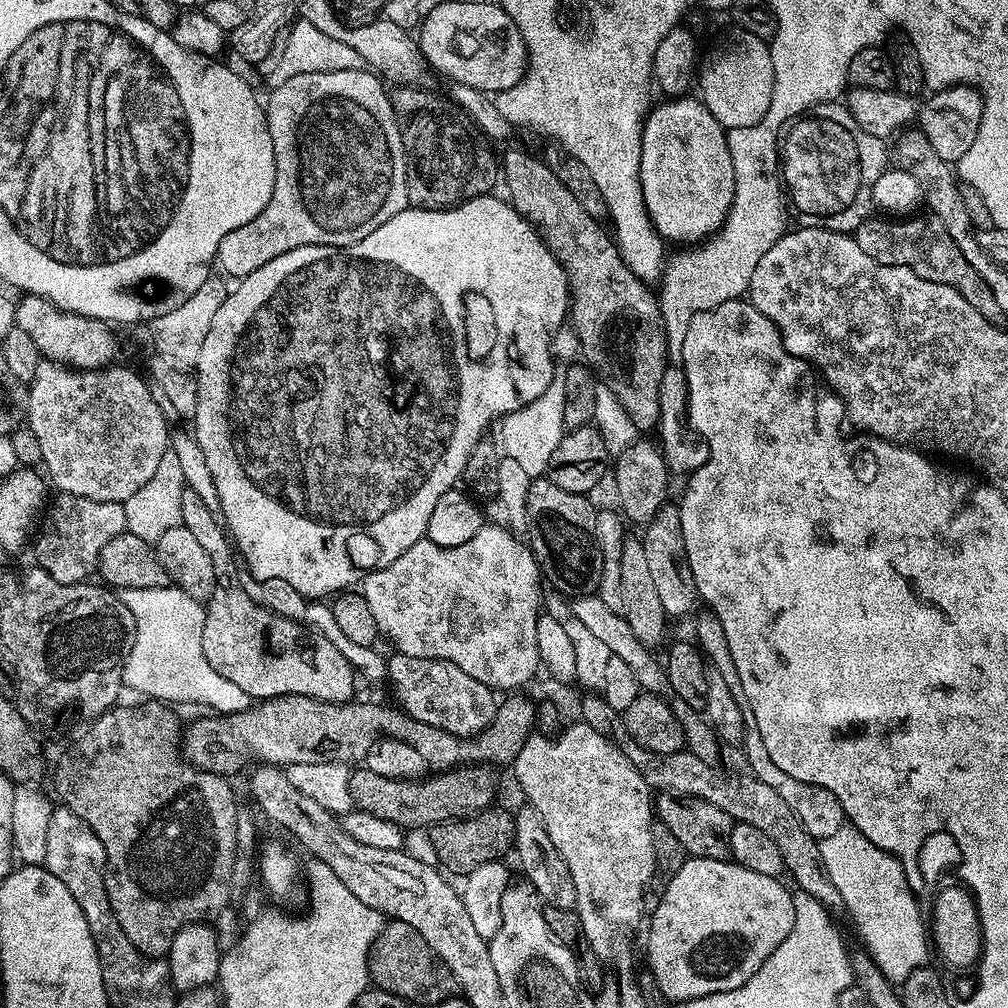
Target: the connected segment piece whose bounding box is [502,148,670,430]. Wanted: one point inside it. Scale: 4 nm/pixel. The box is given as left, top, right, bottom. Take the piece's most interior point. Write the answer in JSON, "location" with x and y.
{"location":[617,318]}

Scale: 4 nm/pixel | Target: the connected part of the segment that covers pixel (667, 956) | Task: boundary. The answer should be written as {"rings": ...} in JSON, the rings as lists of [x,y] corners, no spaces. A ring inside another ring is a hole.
{"rings":[[[694,856],[685,859],[684,865],[678,870],[678,874],[674,874],[674,878],[670,878],[660,904],[657,908],[651,909],[650,912],[652,925],[648,928],[648,962],[646,962],[646,968],[656,976],[658,986],[664,994],[665,1001],[672,1002],[673,1000],[673,1002],[679,1002],[681,1000],[702,998],[710,994],[718,994],[719,992],[729,992],[743,986],[760,969],[762,962],[766,962],[766,958],[770,954],[774,954],[774,950],[782,942],[782,938],[786,938],[786,934],[790,934],[790,930],[794,926],[792,892],[789,889],[784,889],[779,884],[780,882],[777,877],[757,874],[756,871],[746,870],[746,866],[729,862],[727,859],[715,860],[714,858],[706,858],[705,856]]]}

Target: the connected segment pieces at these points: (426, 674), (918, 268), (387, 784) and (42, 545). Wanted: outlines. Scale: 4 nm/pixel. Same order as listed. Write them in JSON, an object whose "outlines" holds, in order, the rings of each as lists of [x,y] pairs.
{"outlines":[[[[399,654],[387,657],[387,683],[392,683],[395,703],[409,716],[426,726],[446,730],[455,736],[479,736],[490,726],[498,707],[498,696],[478,678],[470,678],[454,662],[434,658],[410,658]]],[[[869,218],[856,227],[854,239],[866,255],[880,264],[909,268],[930,282],[954,286],[958,294],[962,294],[962,298],[966,298],[966,302],[970,302],[970,306],[974,306],[987,320],[999,321],[1001,315],[998,302],[994,302],[994,294],[990,294],[986,282],[978,278],[978,270],[962,258],[962,250],[958,250],[958,246],[954,246],[954,238],[946,234],[946,226],[935,218],[908,219],[912,218],[900,218],[897,224],[891,224],[888,220]]],[[[466,764],[458,768],[446,768],[423,778],[390,778],[374,774],[366,766],[357,767],[350,778],[352,803],[359,811],[369,812],[377,818],[386,818],[400,828],[431,829],[449,822],[464,822],[475,818],[479,812],[489,811],[500,788],[500,776],[490,764]]],[[[59,493],[54,496],[55,500],[49,503],[42,521],[39,523],[34,536],[35,563],[37,567],[50,574],[56,582],[64,585],[79,584],[87,581],[97,571],[102,550],[110,539],[126,530],[125,508],[123,504],[114,502],[95,502],[90,498],[82,498],[81,495],[66,495]]]]}

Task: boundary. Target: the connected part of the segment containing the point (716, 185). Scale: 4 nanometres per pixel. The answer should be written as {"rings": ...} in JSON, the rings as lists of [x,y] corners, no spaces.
{"rings":[[[685,94],[675,98],[668,98],[651,109],[644,118],[644,128],[640,134],[640,181],[642,182],[642,198],[644,205],[648,211],[648,217],[652,223],[652,227],[656,229],[657,236],[661,241],[672,244],[682,244],[678,246],[695,246],[714,236],[720,227],[724,225],[725,218],[728,217],[728,211],[732,205],[734,198],[734,162],[730,162],[730,146],[728,145],[728,133],[718,122],[718,118],[714,118],[714,114],[710,114],[710,110],[706,110],[704,101],[692,94]]]}

